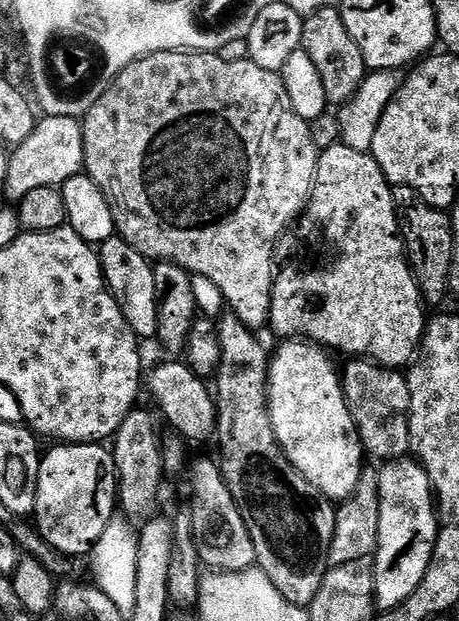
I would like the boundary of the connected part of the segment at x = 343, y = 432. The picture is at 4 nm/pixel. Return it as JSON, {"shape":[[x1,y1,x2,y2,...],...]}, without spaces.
{"shape":[[287,339,280,345,283,346,276,353,274,350,270,358,267,374,267,403,271,406,275,434,287,458,294,463,297,471,301,471,301,475,305,475,305,479,309,479,311,486,324,497,330,497,332,502,342,503,353,495,365,468,365,446,359,436,359,427,355,424,344,378,335,374,335,365,330,357,332,354,322,344,307,339]]}

